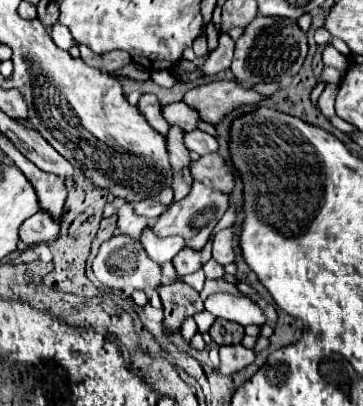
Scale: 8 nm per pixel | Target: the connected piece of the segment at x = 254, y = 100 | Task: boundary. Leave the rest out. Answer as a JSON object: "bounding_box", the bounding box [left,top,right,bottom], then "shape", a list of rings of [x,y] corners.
{"bounding_box":[183,81,265,125],"shape":[[[213,81],[191,89],[183,101],[189,103],[201,119],[217,125],[233,109],[241,105],[261,105],[265,99],[265,95],[257,93],[249,85],[239,85],[235,81]]]}

